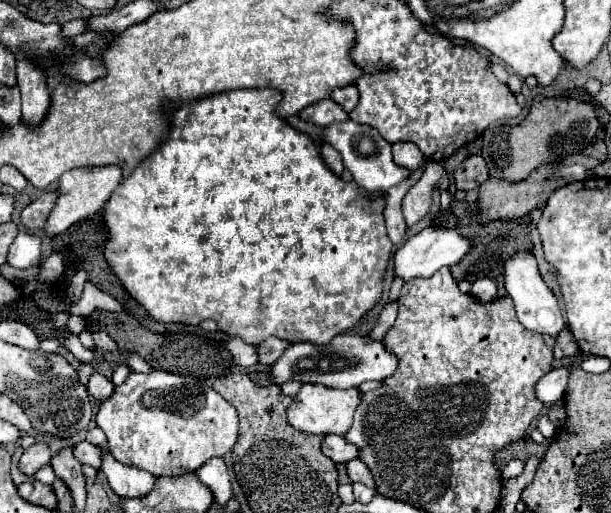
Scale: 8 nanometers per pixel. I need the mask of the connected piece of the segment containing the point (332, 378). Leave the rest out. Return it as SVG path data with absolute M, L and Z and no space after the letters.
M339 334L329 344L309 344L299 342L291 344L291 348L273 364L271 380L275 384L283 384L287 380L299 382L317 382L333 388L353 388L367 380L385 380L393 376L397 370L397 356L383 348L383 342L377 342L369 336L359 334Z

